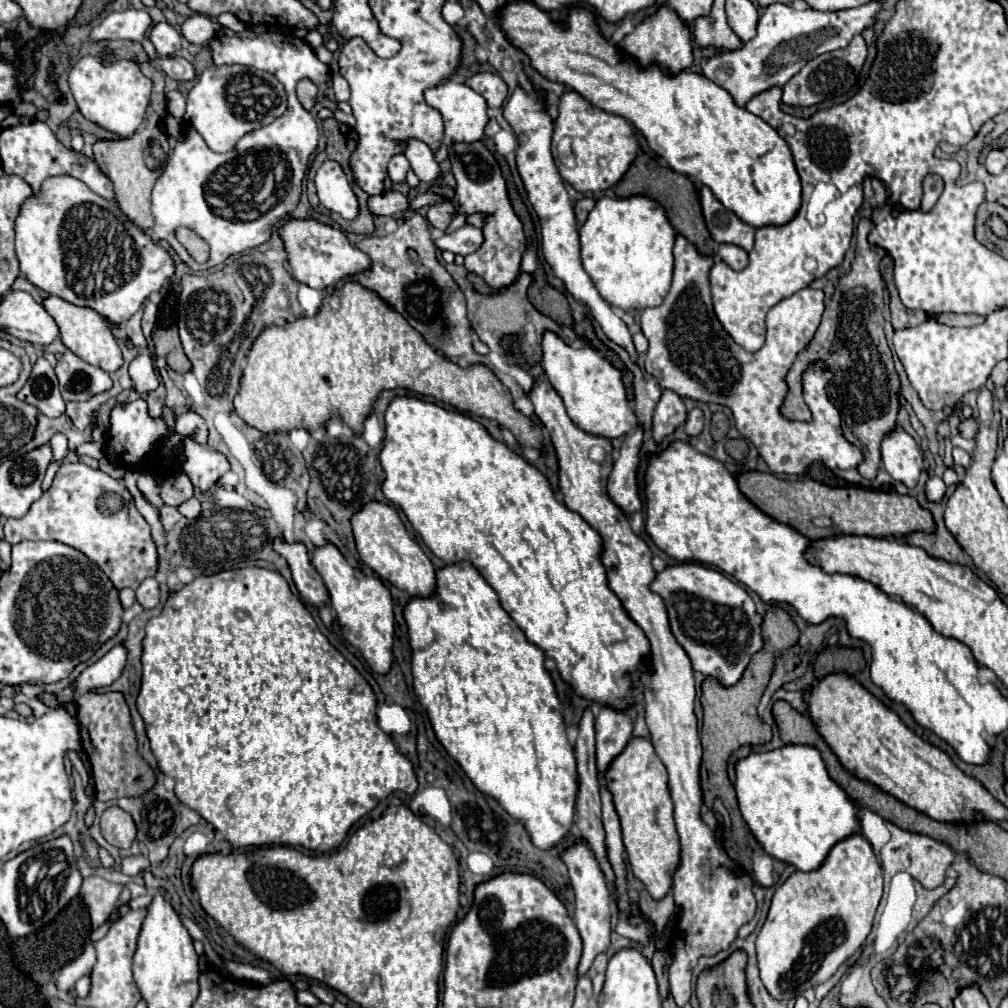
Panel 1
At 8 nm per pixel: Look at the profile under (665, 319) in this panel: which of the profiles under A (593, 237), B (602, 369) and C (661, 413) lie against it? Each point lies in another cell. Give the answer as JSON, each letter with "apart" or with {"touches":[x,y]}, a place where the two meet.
{"A":{"touches":[671,277]},"B":"apart","C":{"touches":[673,391]}}

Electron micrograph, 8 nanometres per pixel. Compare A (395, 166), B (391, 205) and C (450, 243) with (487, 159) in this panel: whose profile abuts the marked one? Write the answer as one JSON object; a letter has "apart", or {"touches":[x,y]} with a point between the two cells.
{"A":"apart","B":"apart","C":{"touches":[481,243]}}

